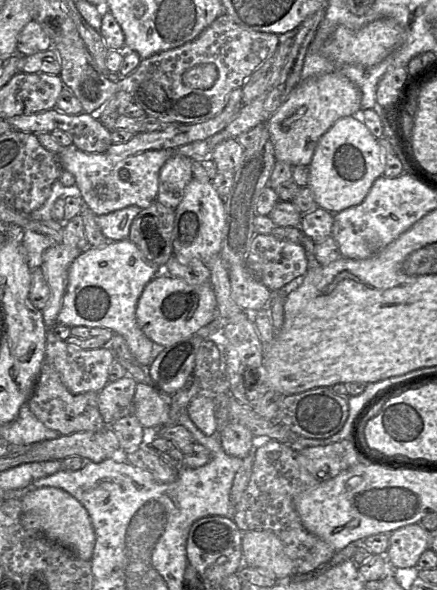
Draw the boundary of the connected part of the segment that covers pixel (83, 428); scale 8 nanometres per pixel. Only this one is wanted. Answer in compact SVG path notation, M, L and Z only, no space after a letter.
M44 361L42 364L40 375L27 404L39 421L61 435L95 432L105 427L98 410L98 394L96 392L72 394L62 383L54 366L48 361Z

